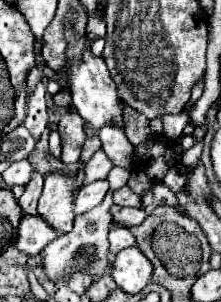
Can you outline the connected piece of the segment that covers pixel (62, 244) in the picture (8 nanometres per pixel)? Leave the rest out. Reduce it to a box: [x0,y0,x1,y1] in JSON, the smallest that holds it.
[43,167,131,280]

